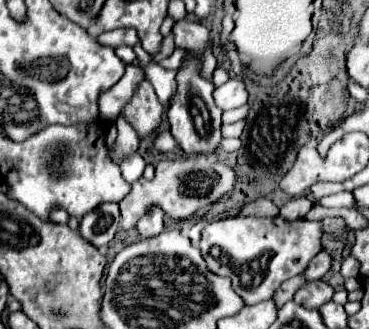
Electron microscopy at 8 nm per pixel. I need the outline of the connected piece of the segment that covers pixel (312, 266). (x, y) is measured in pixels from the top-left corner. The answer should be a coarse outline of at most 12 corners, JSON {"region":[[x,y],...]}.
{"region":[[321,250],[309,262],[305,276],[321,280],[331,270],[331,256]]}

